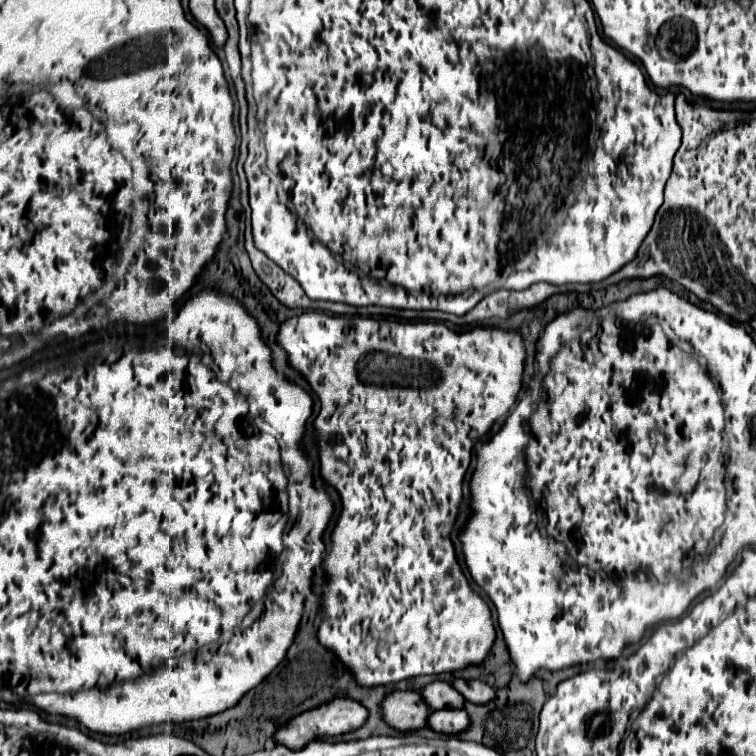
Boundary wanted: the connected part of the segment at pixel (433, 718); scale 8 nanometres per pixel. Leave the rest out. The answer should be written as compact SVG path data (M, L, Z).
M447 708L435 710L435 712L429 712L427 726L433 732L457 734L457 732L461 732L461 728L469 726L469 716L465 716L465 710L447 710Z

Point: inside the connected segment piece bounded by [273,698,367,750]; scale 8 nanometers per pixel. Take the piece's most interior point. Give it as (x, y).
(341, 715)

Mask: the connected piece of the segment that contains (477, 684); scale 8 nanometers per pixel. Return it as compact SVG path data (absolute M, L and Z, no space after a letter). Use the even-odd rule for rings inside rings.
M455 678L455 680L451 682L451 686L453 686L465 700L469 700L469 702L473 702L473 704L485 704L485 702L489 702L489 700L495 696L495 690L493 690L489 684L481 682L481 680Z

